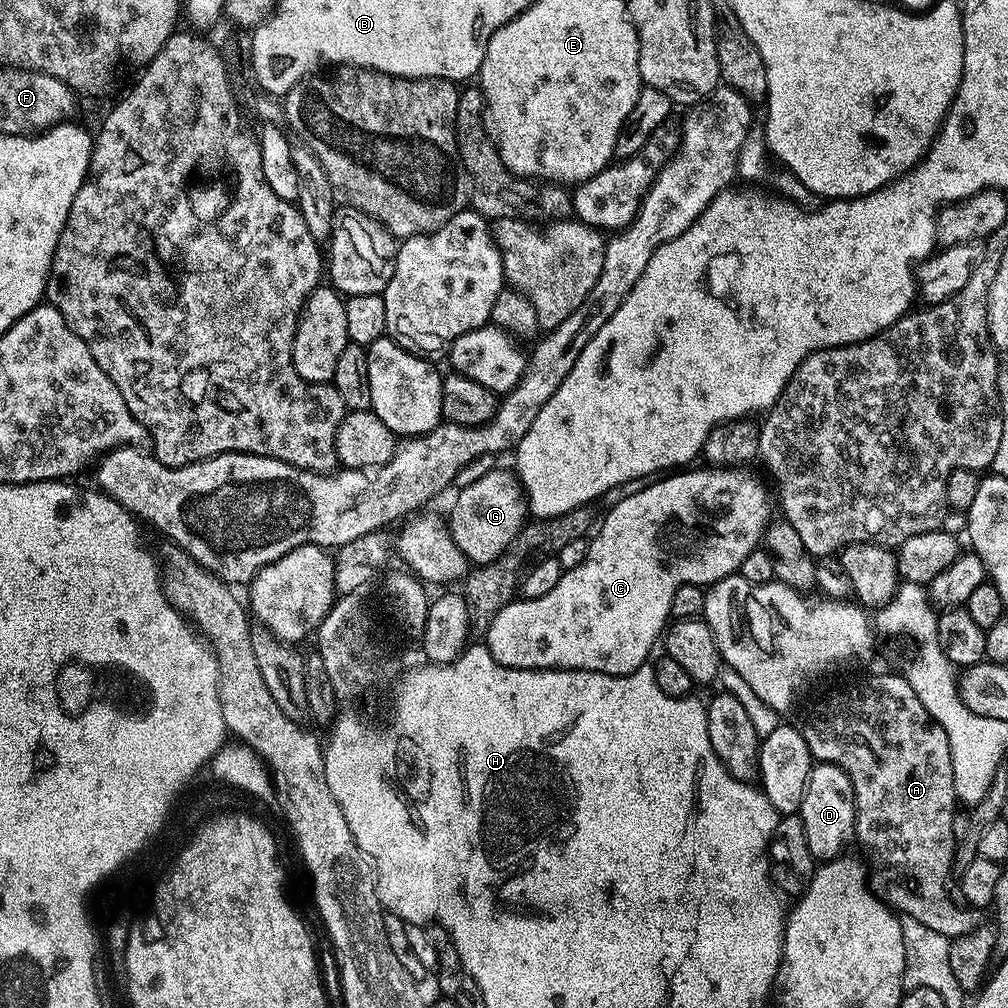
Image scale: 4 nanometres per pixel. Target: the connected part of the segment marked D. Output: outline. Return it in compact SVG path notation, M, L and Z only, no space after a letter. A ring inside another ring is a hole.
M813 763L798 814L806 830L810 854L820 862L835 860L847 849L844 847L847 846L848 839L853 839L856 830L854 786L850 786L848 775L837 764Z

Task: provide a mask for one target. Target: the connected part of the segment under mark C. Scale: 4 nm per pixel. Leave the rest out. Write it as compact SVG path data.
M703 466L704 468L693 467L691 470L676 470L671 474L665 475L663 478L653 479L646 486L646 490L642 490L638 494L630 494L626 498L622 498L622 502L611 505L607 509L608 513L604 516L604 521L599 524L595 529L594 535L588 540L588 553L586 558L582 558L582 562L578 562L578 566L567 569L562 574L562 578L558 578L558 586L554 586L554 590L550 590L546 594L542 594L542 598L534 598L533 600L526 600L523 598L517 598L512 601L512 603L507 604L502 610L498 610L498 614L494 618L494 622L490 622L488 631L486 633L486 646L490 650L490 654L494 659L497 660L502 666L507 668L539 668L541 670L563 670L565 672L601 672L602 674L610 674L611 676L625 676L630 674L634 670L641 668L643 664L649 663L650 657L648 655L652 652L652 647L657 647L658 641L663 637L666 631L666 625L669 623L670 617L672 616L672 603L674 602L674 590L678 590L678 586L683 584L699 584L701 586L711 586L717 584L722 578L739 573L740 567L742 566L742 558L746 558L746 554L750 554L756 547L761 543L763 530L766 526L769 514L768 513L768 496L770 500L770 492L763 488L754 477L748 473L748 470L741 470L740 468L717 468L715 466Z

